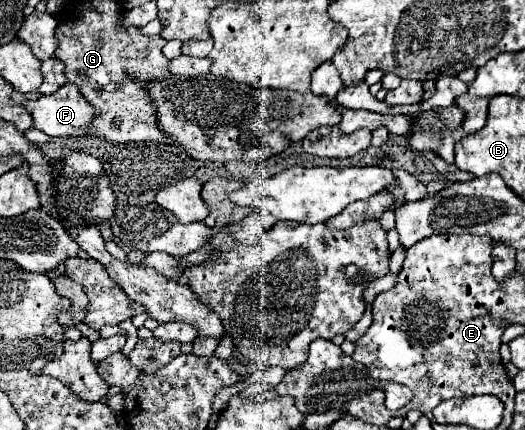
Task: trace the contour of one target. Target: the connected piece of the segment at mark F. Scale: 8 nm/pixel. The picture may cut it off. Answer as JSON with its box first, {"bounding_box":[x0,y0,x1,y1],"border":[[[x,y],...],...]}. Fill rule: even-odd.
{"bounding_box":[25,84,99,140],"border":[[[65,84],[59,92],[39,100],[27,100],[25,108],[31,112],[35,128],[53,138],[63,136],[71,140],[91,136],[89,126],[99,116],[75,84]]]}

